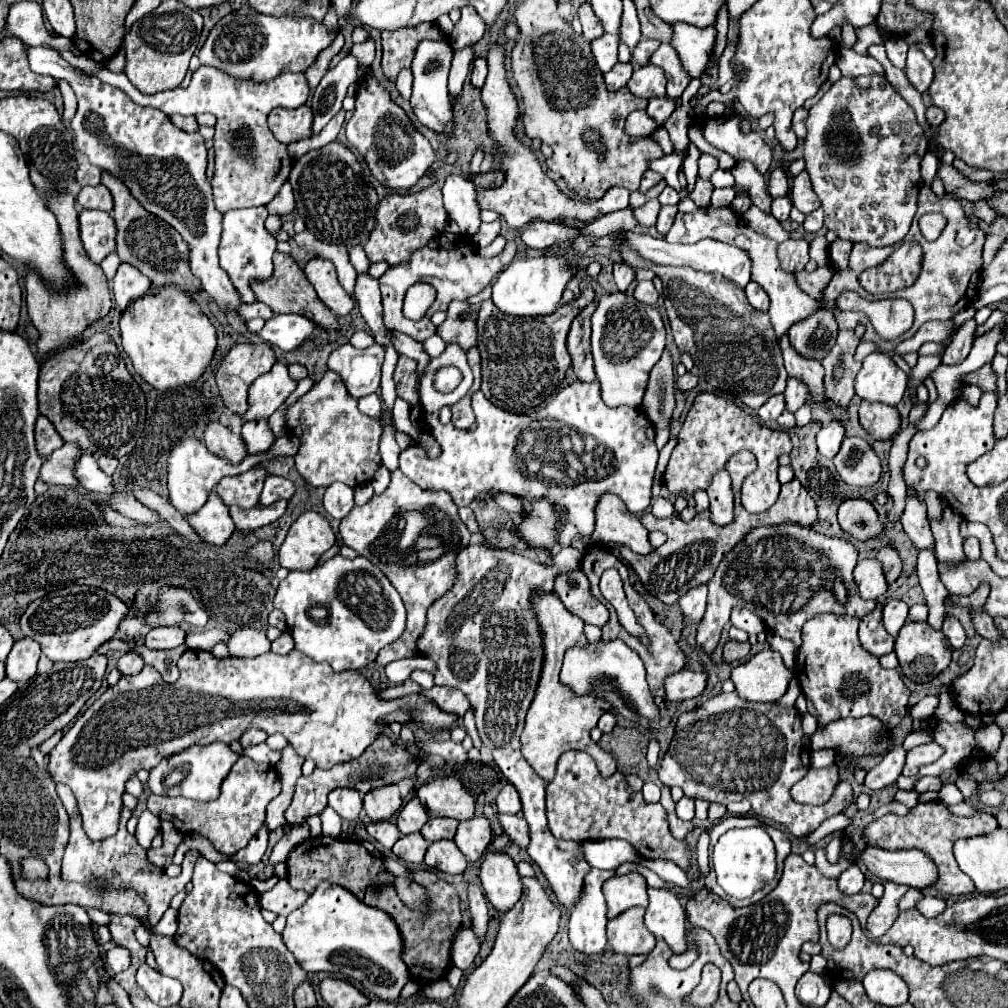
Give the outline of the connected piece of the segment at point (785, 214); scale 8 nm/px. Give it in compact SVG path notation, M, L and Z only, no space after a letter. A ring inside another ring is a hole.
M785 196L785 198L775 198L773 204L771 204L771 214L783 222L789 218L789 210L791 210L791 200Z

